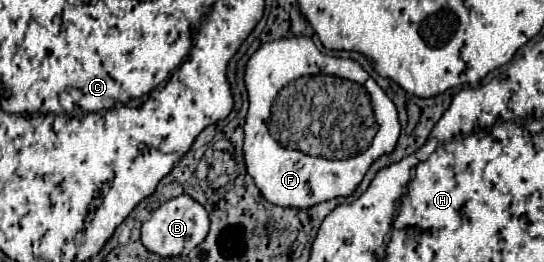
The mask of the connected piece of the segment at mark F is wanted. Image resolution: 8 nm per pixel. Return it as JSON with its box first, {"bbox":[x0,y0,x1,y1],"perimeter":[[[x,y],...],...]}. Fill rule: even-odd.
{"bbox":[244,36,400,208],"perimeter":[[[292,36],[292,38],[282,38],[282,40],[274,40],[274,42],[266,42],[262,44],[248,60],[246,64],[246,72],[244,72],[244,84],[248,90],[248,114],[246,114],[246,122],[244,122],[244,162],[246,162],[246,170],[252,176],[254,184],[258,186],[258,190],[262,192],[262,196],[276,204],[276,206],[290,206],[290,208],[310,208],[314,204],[332,200],[332,198],[346,198],[352,196],[354,190],[358,188],[358,184],[362,182],[364,174],[368,172],[368,168],[372,166],[374,160],[378,160],[384,154],[390,154],[396,146],[396,140],[400,136],[400,122],[398,122],[398,114],[396,114],[396,106],[394,102],[388,98],[388,94],[374,82],[374,78],[352,58],[330,58],[324,56],[316,44],[310,38],[304,36]],[[310,72],[334,72],[334,76],[346,78],[358,84],[366,84],[366,90],[370,92],[372,98],[372,107],[374,116],[372,116],[372,128],[364,126],[366,134],[362,134],[358,128],[358,134],[348,134],[348,156],[346,158],[325,158],[313,157],[303,152],[286,152],[286,148],[278,148],[278,144],[274,144],[274,140],[270,140],[270,132],[266,132],[266,120],[270,118],[270,100],[274,100],[274,96],[278,94],[278,88],[282,88],[282,84],[288,84],[290,80],[296,80],[302,76],[310,76]]]}

